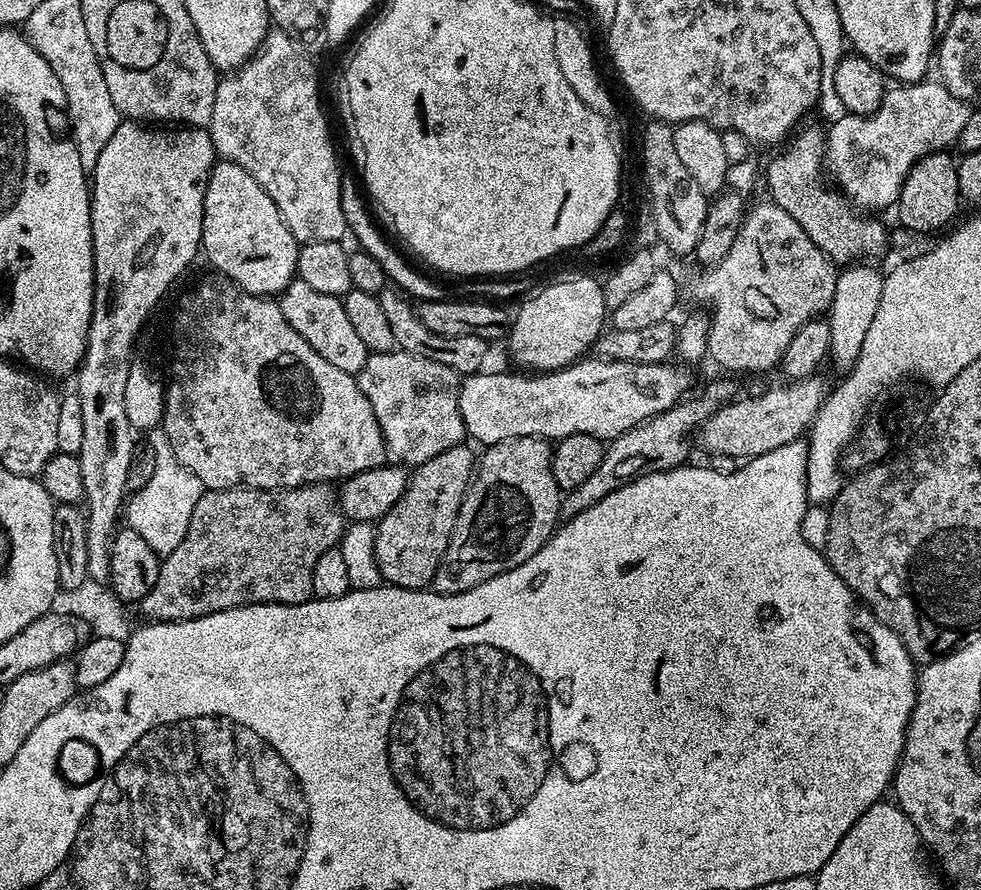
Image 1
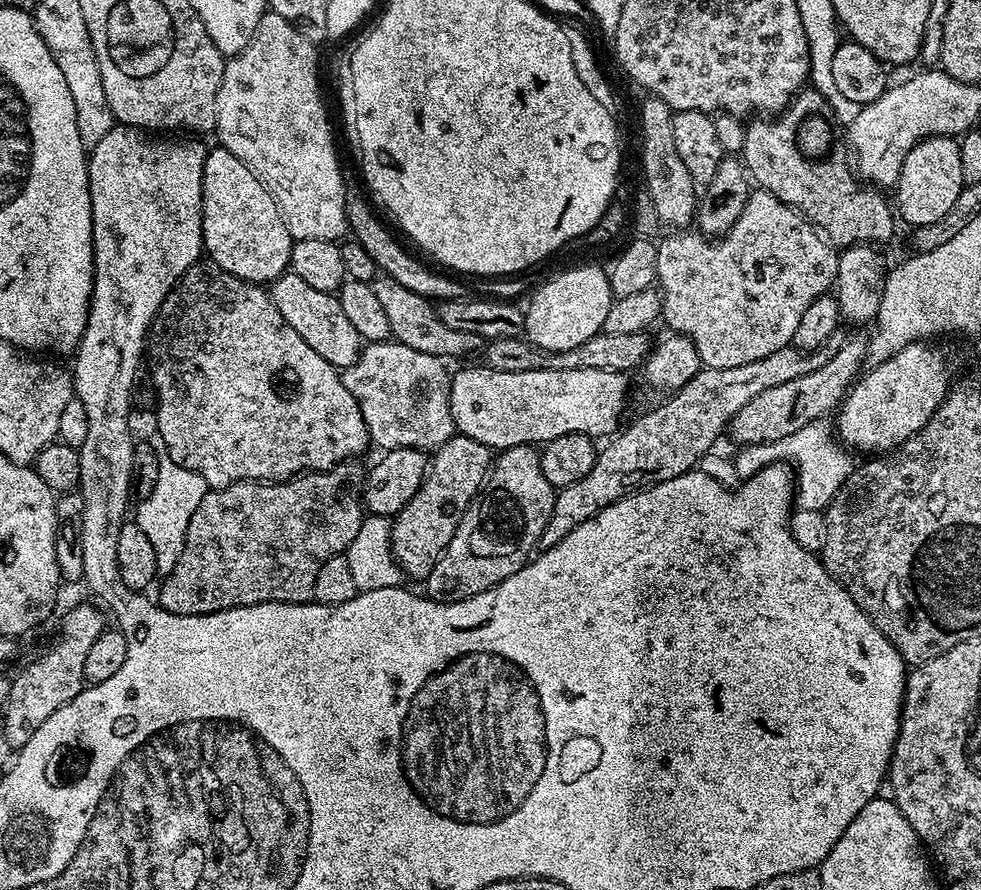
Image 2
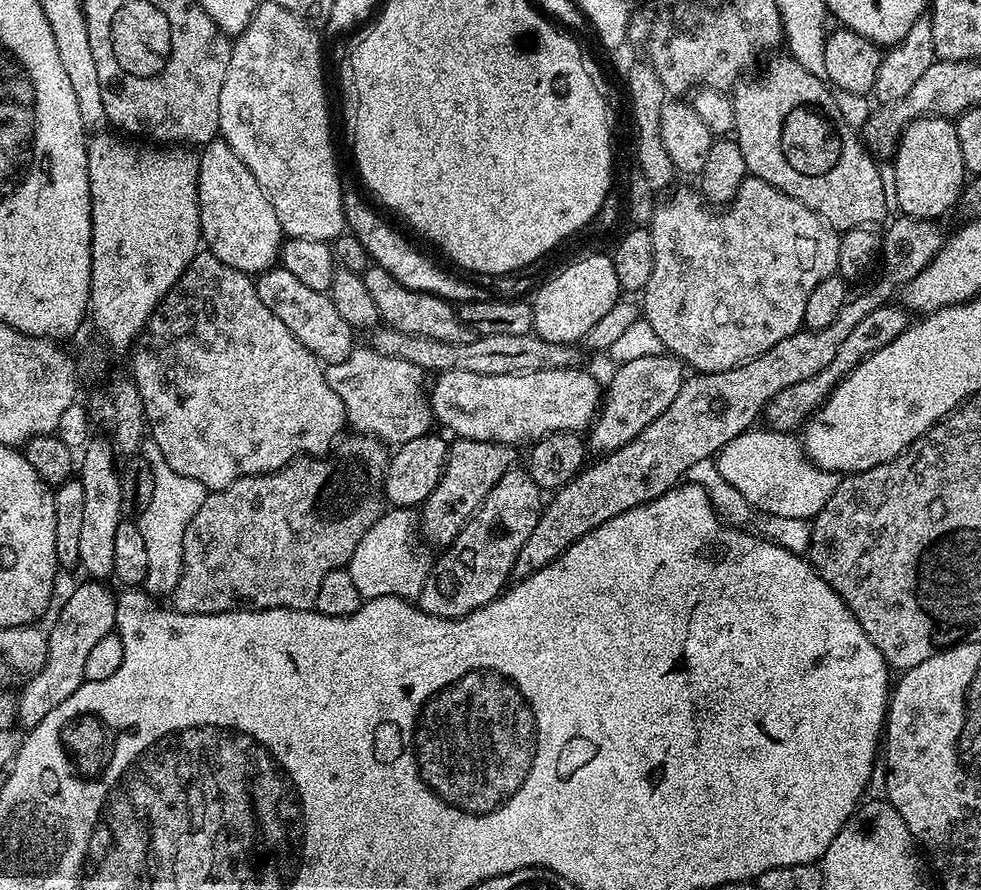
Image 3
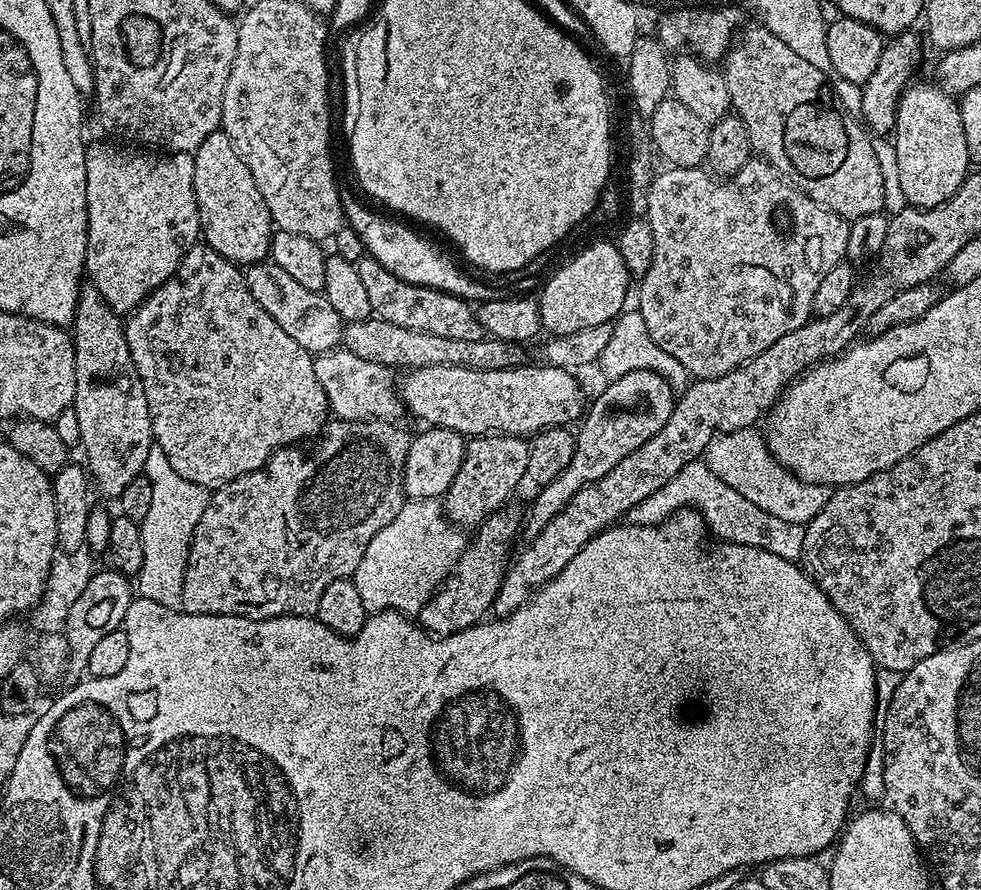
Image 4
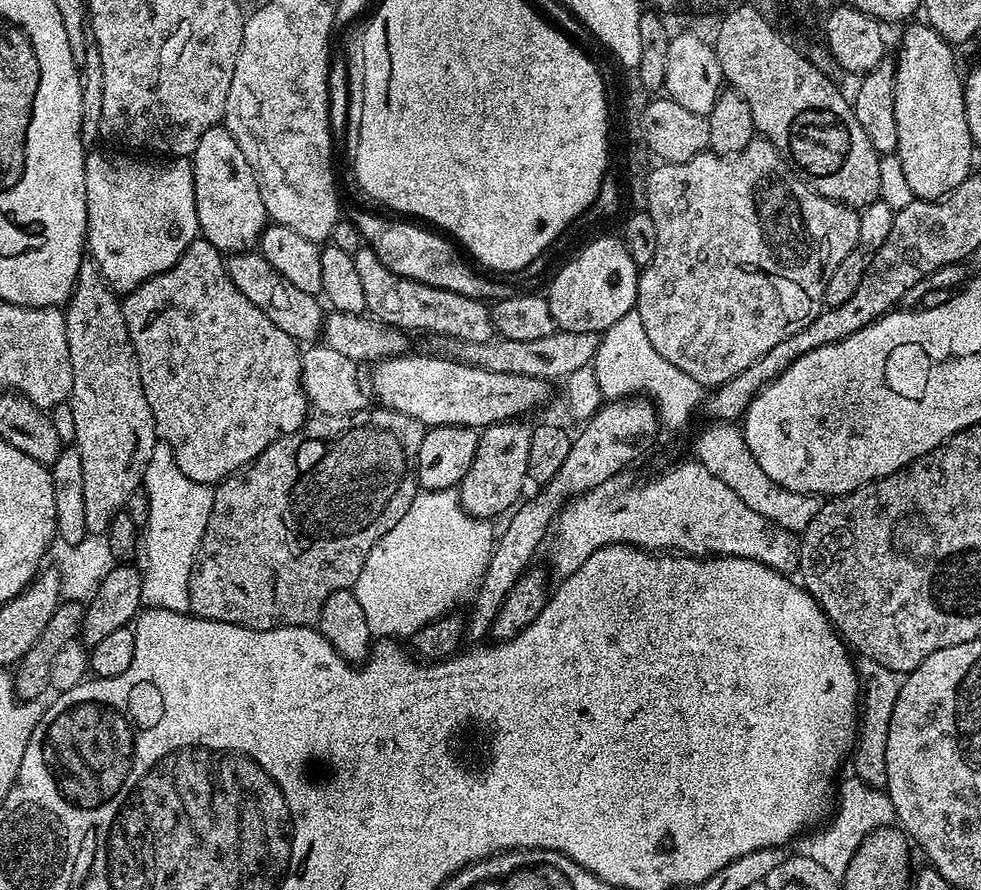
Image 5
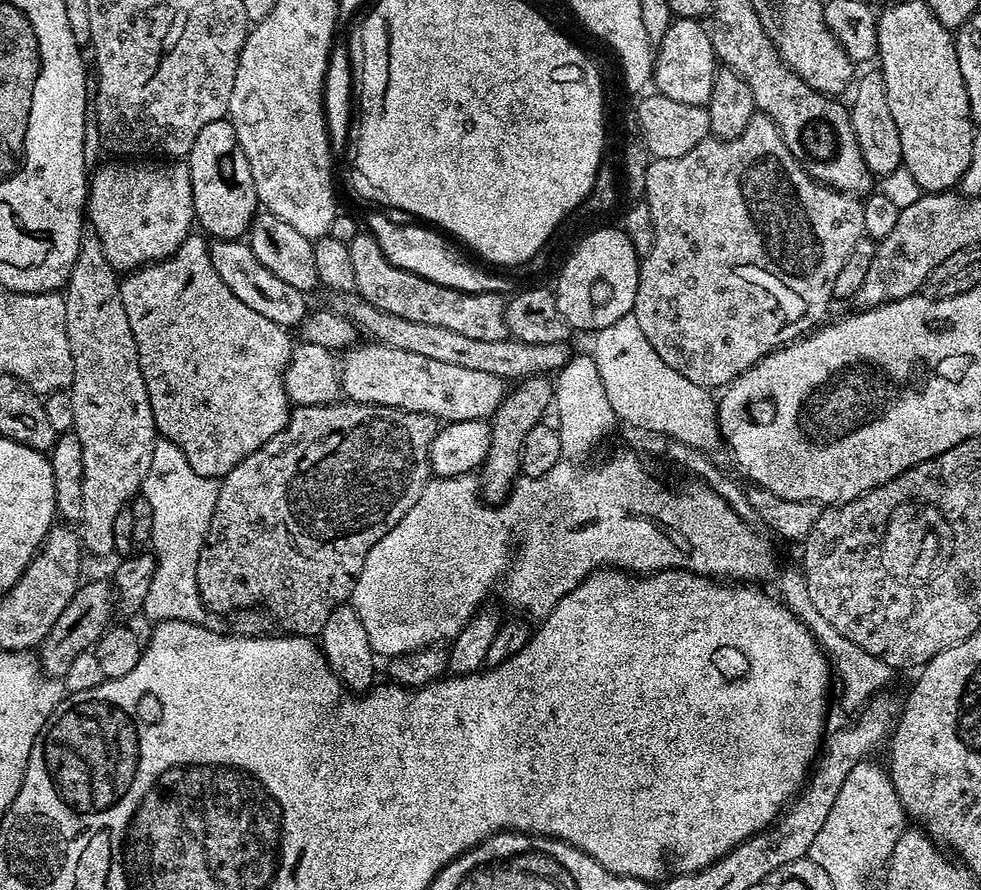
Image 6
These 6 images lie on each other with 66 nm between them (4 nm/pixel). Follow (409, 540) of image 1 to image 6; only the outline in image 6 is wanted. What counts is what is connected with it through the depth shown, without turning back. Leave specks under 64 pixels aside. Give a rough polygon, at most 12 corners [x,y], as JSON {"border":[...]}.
{"border":[[528,376],[490,418],[478,472],[487,503],[521,475],[526,434],[554,404],[548,376]]}

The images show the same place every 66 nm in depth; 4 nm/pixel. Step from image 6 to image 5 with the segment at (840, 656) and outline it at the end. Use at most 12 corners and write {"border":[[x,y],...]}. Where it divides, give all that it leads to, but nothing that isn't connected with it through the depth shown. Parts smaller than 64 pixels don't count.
{"border":[[861,659],[854,776],[886,782],[886,734],[905,673]]}

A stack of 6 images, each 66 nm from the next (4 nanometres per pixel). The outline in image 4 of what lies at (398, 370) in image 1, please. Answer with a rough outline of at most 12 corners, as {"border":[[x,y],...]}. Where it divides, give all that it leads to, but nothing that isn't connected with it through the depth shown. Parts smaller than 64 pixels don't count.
{"border":[[346,350],[314,374],[337,420],[395,421],[406,409],[393,369]]}

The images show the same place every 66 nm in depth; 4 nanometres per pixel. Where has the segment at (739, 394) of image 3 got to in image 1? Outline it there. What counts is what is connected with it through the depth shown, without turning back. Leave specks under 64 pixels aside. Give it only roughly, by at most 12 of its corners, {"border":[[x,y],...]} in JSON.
{"border":[[737,395],[697,396],[623,432],[598,470],[563,497],[568,518],[643,473],[689,459],[688,432]]}

